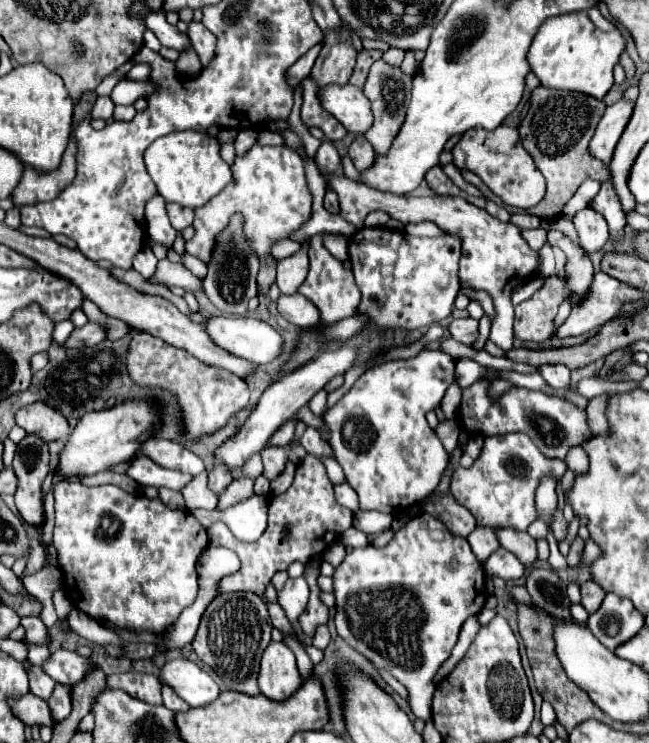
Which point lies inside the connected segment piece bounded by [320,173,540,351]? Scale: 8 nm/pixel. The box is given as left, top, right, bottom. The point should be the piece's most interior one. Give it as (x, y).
(495, 258)

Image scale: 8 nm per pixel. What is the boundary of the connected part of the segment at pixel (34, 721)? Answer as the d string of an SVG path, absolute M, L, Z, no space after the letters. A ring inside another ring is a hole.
M30 691L24 693L22 697L8 699L8 705L10 705L14 717L18 717L24 725L34 727L34 725L48 725L50 723L50 709L46 707L46 701L38 699Z

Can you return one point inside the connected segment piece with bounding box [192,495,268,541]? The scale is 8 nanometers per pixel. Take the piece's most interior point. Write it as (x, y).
(251, 513)

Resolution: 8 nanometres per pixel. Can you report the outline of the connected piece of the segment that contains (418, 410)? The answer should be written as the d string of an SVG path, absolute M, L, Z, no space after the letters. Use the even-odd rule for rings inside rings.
M422 349L416 357L406 361L390 361L366 371L354 387L326 413L326 423L330 427L330 445L342 465L350 487L358 493L362 511L380 511L394 515L396 511L410 507L430 495L448 465L448 455L430 429L426 413L436 409L454 381L454 359L442 351Z

